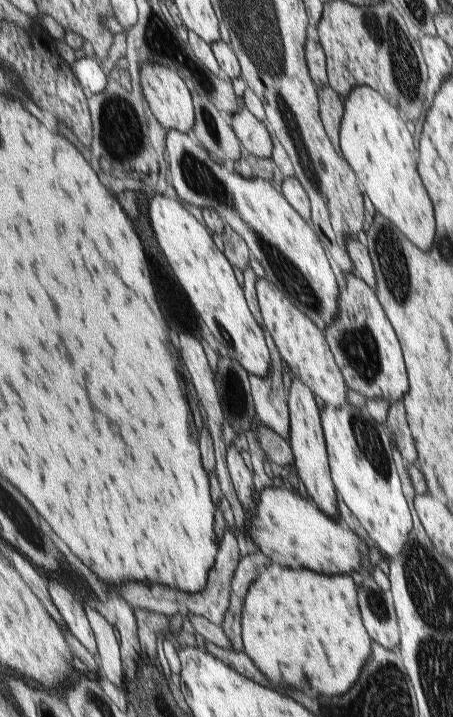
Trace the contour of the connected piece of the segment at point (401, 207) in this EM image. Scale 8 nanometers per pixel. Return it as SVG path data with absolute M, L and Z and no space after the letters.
M356 86L343 99L344 114L339 142L342 155L356 173L361 191L370 198L376 211L388 220L420 250L430 250L434 242L434 212L426 188L420 180L418 146L420 126L404 120L404 110L392 106L369 86Z

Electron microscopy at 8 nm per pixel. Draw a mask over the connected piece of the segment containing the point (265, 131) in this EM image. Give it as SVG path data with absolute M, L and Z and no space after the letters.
M245 106L229 116L229 121L244 147L256 158L271 158L273 151L270 127L265 122L260 122Z

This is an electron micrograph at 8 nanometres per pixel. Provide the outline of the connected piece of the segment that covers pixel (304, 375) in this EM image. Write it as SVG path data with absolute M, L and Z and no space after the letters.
M259 278L255 282L257 301L262 310L264 325L270 332L282 360L286 362L291 370L293 378L298 378L324 400L326 406L340 408L347 403L346 394L348 386L342 377L342 372L338 369L328 342L321 331L312 320L302 314L296 306L276 288L275 284L268 282L264 278Z

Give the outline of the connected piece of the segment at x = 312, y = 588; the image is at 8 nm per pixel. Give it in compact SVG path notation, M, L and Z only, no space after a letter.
M271 563L250 584L242 607L242 640L244 651L252 656L254 664L266 674L266 678L282 687L303 689L308 682L318 694L344 694L360 676L364 662L370 658L372 644L362 622L356 586L346 574L328 576L307 568L282 568Z

